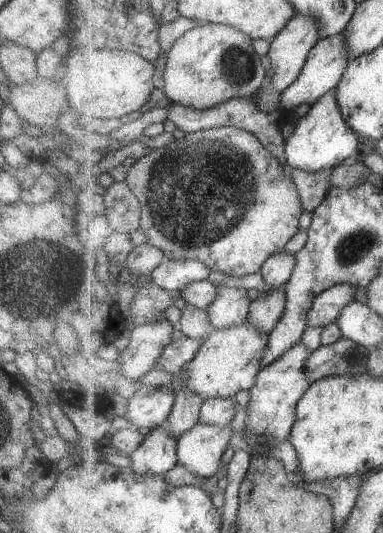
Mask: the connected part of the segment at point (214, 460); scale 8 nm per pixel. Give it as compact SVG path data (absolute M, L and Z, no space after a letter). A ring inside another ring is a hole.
M198 422L178 438L179 464L202 479L216 475L232 437L232 425L218 427Z

